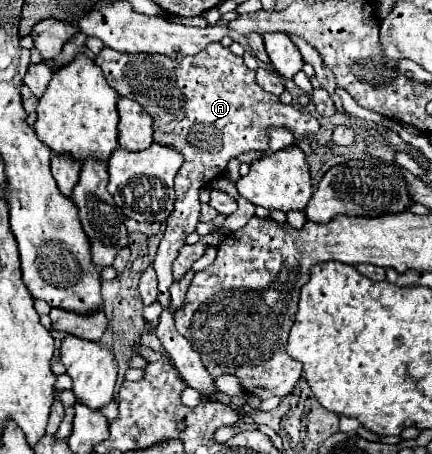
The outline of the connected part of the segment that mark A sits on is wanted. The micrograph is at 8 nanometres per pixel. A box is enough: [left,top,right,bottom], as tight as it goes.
[95,42,319,310]

